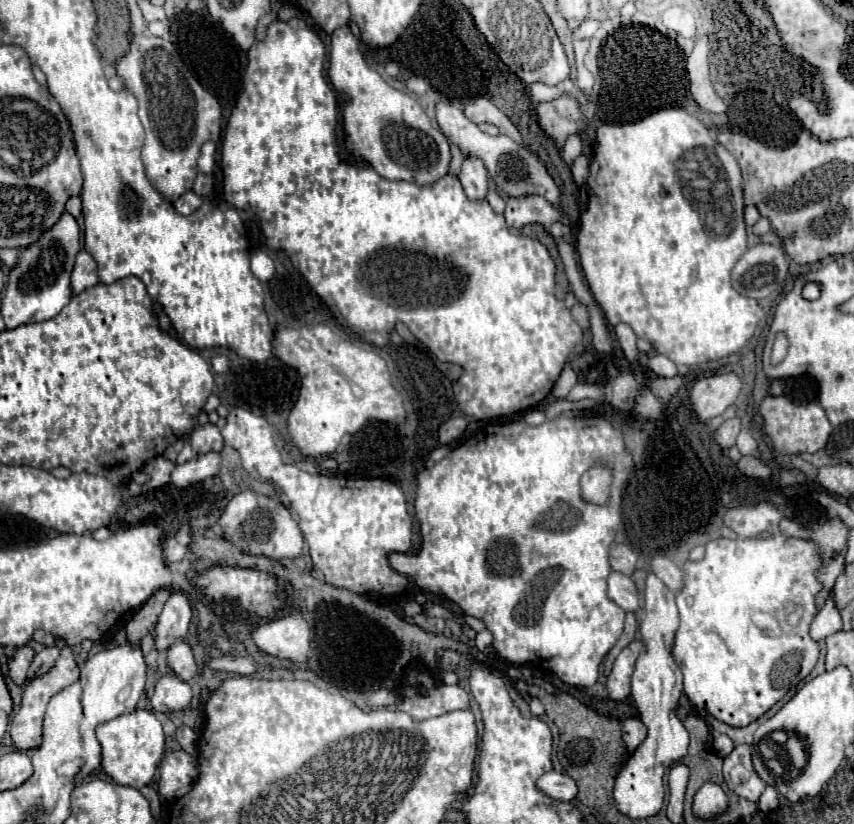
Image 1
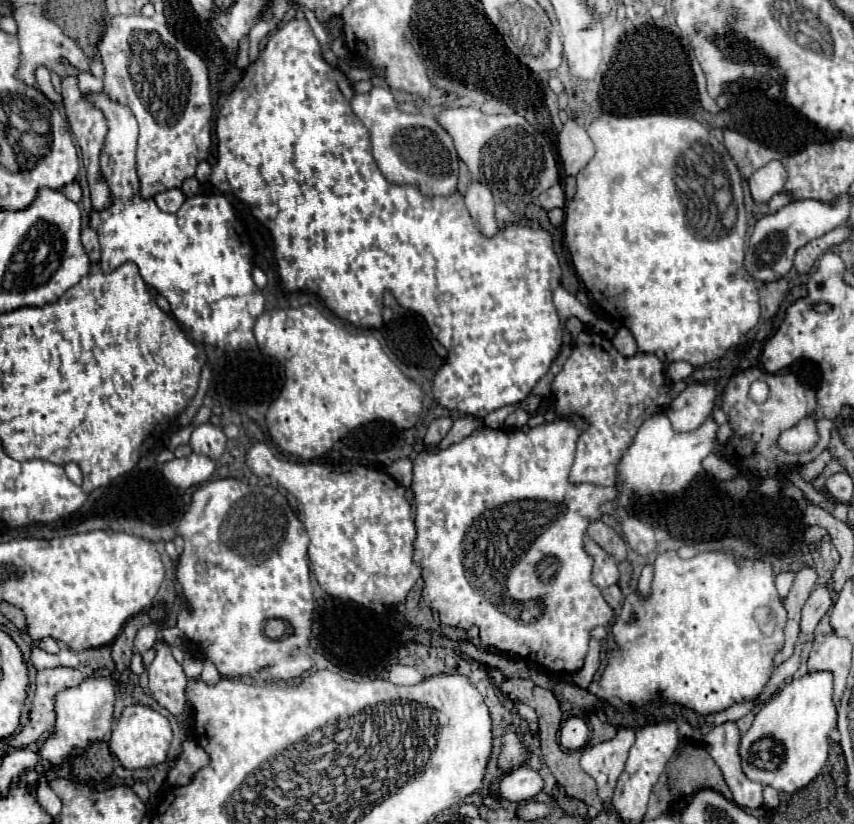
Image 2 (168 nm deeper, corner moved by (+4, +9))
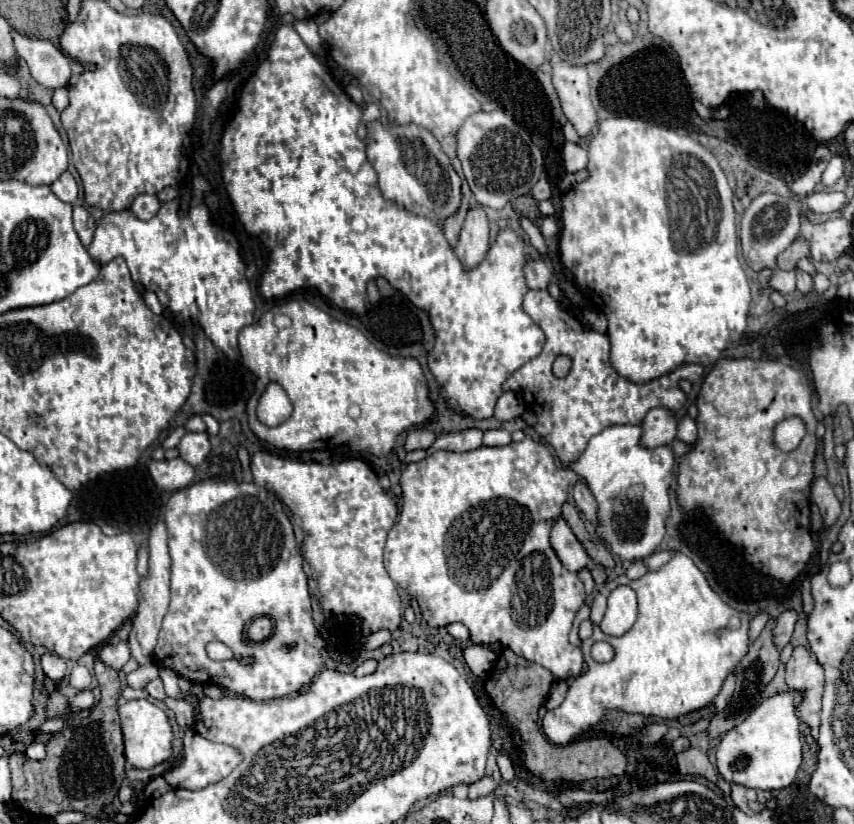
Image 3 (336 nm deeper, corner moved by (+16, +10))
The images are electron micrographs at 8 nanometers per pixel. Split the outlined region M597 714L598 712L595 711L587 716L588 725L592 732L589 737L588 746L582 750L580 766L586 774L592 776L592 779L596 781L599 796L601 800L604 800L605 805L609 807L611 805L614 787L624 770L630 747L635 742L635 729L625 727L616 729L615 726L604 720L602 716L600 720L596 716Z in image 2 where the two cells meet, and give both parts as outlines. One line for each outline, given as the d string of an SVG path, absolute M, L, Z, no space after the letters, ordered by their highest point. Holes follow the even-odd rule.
M595 711L587 716L588 725L592 731L588 741L589 747L596 746L596 744L607 740L611 740L614 736L616 736L617 732L615 726L609 724L609 722L604 720L602 716L600 720L600 718L596 716L597 714L598 712Z
M617 728L616 736L611 740L586 746L582 750L580 766L586 774L596 781L601 800L611 805L614 787L624 770L630 747L635 742L635 729Z

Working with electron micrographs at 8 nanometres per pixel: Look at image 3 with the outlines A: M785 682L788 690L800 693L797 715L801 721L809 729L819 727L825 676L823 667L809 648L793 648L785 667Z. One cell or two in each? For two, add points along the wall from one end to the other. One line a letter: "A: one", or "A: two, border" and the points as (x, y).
A: one

